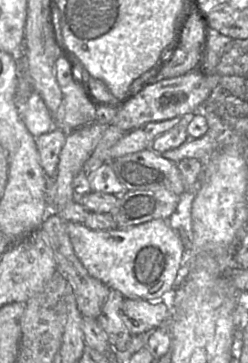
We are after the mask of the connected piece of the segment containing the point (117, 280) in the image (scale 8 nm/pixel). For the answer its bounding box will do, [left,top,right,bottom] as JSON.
[66,219,185,301]

